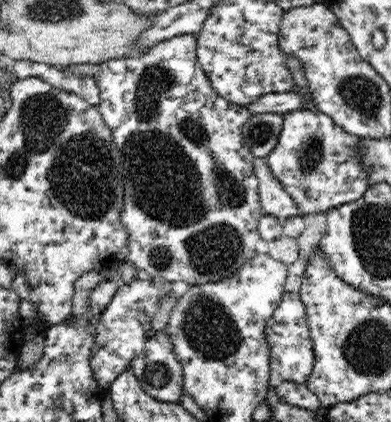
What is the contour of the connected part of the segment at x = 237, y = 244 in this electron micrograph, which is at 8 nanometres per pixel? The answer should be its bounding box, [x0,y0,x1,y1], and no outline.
[57,34,262,285]

